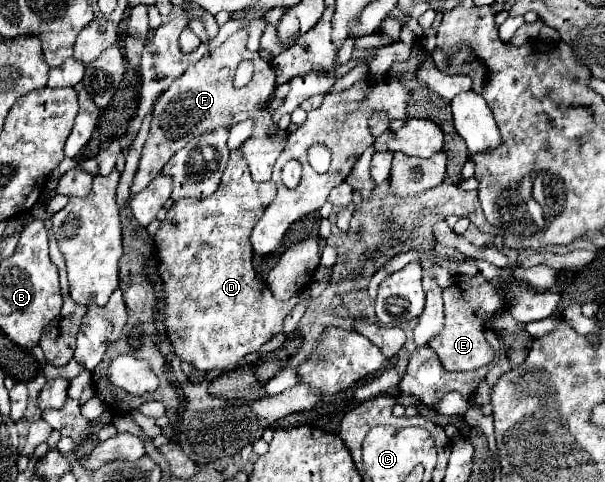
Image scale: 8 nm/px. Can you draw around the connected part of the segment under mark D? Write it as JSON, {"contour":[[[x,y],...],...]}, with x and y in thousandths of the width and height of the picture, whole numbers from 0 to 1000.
{"contour":[[[395,309],[382,313],[375,351],[369,355],[362,396],[345,409],[332,413],[296,413],[276,438],[273,459],[266,459],[263,479],[256,483],[256,517],[263,533],[263,575],[273,604],[273,678],[276,699],[283,707],[286,732],[316,753],[326,770],[349,770],[349,766],[372,766],[392,753],[408,732],[428,728],[435,712],[441,712],[451,695],[468,691],[468,662],[474,649],[506,618],[511,618],[509,598],[502,598],[478,620],[458,624],[448,612],[448,600],[421,575],[415,533],[418,517],[412,504],[415,475],[431,454],[435,438],[455,413],[458,388],[451,376],[421,380],[415,359],[408,355],[408,338],[402,334]]]}

